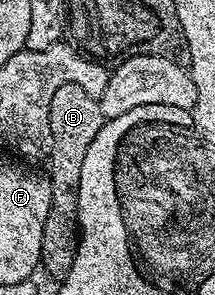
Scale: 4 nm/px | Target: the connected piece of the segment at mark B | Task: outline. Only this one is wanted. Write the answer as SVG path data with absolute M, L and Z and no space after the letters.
M66 83L54 91L48 108L48 136L50 152L46 176L52 182L52 206L46 215L46 227L42 227L42 251L40 265L50 276L62 279L74 263L78 244L76 219L76 192L82 175L82 159L86 159L86 147L98 135L106 118L102 115L99 100L83 84Z

